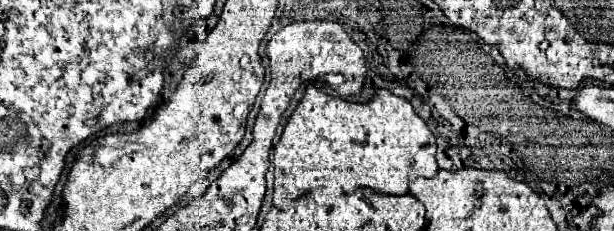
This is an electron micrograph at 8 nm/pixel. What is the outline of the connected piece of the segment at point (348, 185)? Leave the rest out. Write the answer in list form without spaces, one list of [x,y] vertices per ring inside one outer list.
[[[308,86],[274,146],[274,206],[288,208],[300,194],[312,188],[332,188],[336,194],[370,188],[374,192],[400,196],[408,192],[412,178],[432,178],[438,172],[434,154],[434,136],[406,98],[378,88],[368,102],[350,102],[340,96],[330,96],[316,86]]]

